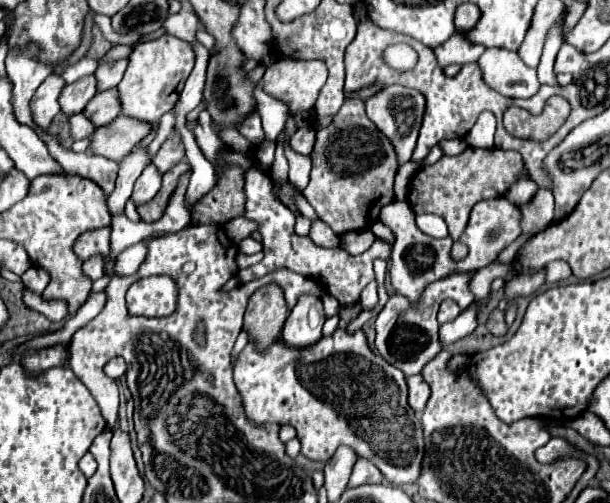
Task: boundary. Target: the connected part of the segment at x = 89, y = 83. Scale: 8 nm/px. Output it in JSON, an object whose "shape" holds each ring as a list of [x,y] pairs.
{"shape":[[[85,76],[85,78],[79,78],[77,82],[69,84],[63,88],[61,96],[59,96],[59,106],[61,106],[61,112],[67,114],[67,116],[73,116],[73,114],[79,114],[85,104],[97,94],[95,90],[95,76]]]}

